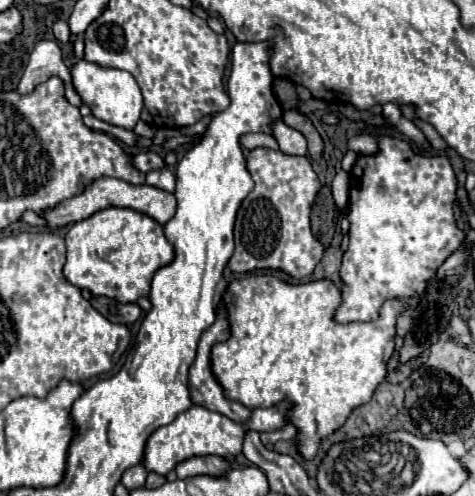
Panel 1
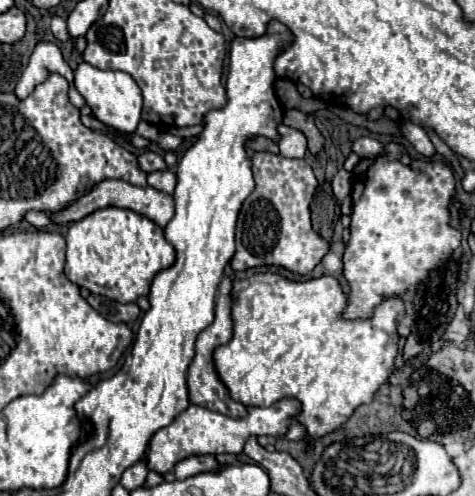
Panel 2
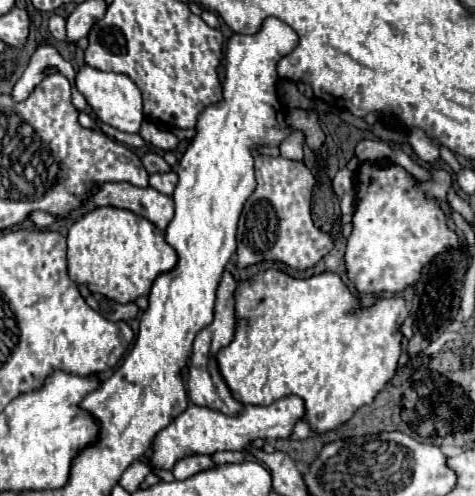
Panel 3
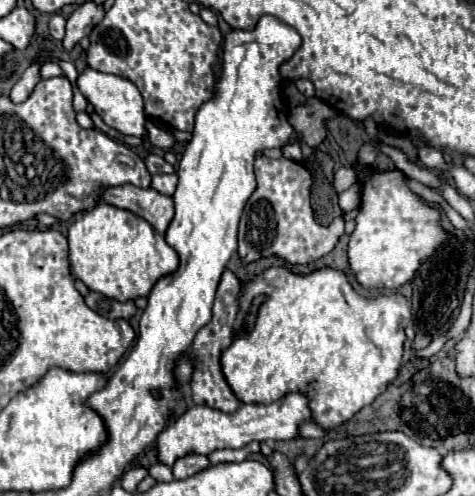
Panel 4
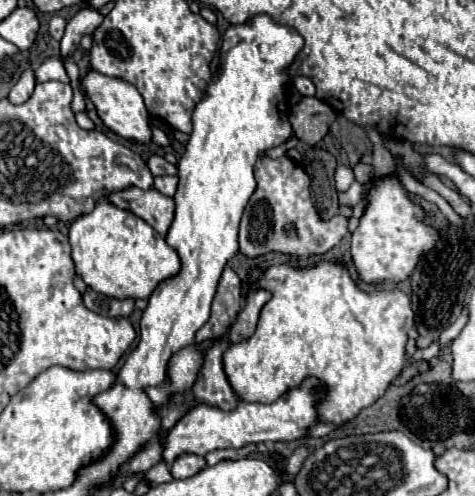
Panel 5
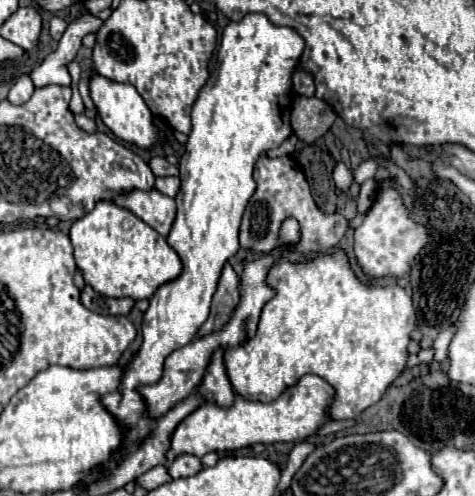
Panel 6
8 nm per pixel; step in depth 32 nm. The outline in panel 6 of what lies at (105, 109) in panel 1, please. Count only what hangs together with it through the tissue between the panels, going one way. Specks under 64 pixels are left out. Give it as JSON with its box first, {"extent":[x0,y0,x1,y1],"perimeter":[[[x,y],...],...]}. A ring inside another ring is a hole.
{"extent":[88,74,156,148],"perimeter":[[[92,74],[88,80],[88,88],[90,88],[90,96],[92,102],[96,104],[98,116],[102,118],[102,122],[122,140],[136,144],[140,148],[150,148],[154,146],[156,140],[156,128],[152,124],[152,112],[148,110],[146,102],[142,100],[142,96],[136,92],[136,88],[132,84],[124,84],[124,82],[114,82],[108,80],[100,74]]]}

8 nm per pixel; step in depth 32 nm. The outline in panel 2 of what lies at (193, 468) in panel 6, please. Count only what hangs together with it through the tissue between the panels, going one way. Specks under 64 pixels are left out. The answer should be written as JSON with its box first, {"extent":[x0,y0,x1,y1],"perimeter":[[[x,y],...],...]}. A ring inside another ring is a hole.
{"extent":[174,456,222,480],"perimeter":[[[190,456],[186,460],[182,460],[180,464],[176,464],[174,474],[178,480],[186,480],[190,476],[202,474],[202,472],[218,472],[222,466],[216,460],[216,456]]]}

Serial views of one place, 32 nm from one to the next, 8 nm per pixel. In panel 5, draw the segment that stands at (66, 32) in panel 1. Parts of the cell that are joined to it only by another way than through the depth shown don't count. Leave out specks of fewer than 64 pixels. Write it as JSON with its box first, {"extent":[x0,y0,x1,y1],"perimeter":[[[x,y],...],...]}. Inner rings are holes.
{"extent":[50,16,66,40],"perimeter":[[[52,16],[52,20],[50,20],[50,36],[54,40],[62,40],[64,26],[66,26],[66,20],[62,16]]]}

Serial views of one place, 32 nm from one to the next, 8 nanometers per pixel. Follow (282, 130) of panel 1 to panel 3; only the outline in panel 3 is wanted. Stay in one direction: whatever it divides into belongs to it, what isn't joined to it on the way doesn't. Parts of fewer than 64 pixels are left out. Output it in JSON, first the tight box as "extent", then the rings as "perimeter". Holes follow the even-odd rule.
{"extent":[280,130,304,160],"perimeter":[[[292,130],[280,144],[280,154],[290,160],[302,160],[304,158],[304,134]]]}

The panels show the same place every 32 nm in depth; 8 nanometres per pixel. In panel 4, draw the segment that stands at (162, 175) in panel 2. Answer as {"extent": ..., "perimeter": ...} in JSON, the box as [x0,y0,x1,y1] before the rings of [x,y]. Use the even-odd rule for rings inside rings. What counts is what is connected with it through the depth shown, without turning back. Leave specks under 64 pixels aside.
{"extent":[152,174,178,196],"perimeter":[[[156,174],[152,176],[152,188],[156,188],[158,192],[172,196],[178,184],[178,176],[176,174]]]}

